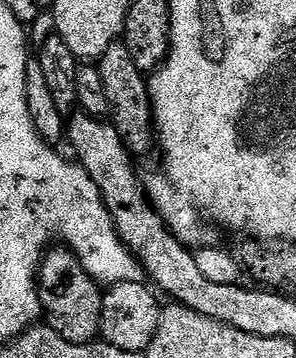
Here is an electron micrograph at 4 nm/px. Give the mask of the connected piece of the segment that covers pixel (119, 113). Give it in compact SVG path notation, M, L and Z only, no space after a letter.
M123 43L111 45L98 59L98 68L102 75L102 87L106 99L110 99L111 120L120 132L128 152L133 155L148 153L154 149L154 118L152 101L148 98L148 81L145 74L134 63L130 51Z

